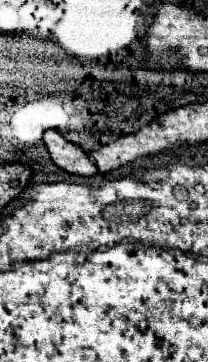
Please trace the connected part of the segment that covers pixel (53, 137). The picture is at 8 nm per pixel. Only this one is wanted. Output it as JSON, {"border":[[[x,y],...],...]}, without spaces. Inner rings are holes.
{"border":[[[56,129],[44,133],[44,143],[50,151],[52,161],[60,169],[74,173],[74,175],[80,175],[80,177],[90,177],[90,175],[98,173],[96,165],[88,157],[88,153],[82,147],[78,147],[76,143],[66,141]]]}

